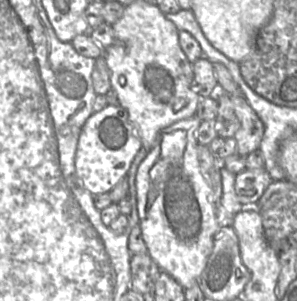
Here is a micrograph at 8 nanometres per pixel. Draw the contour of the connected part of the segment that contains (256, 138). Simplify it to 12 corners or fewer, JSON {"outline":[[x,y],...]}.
{"outline":[[232,96],[240,126],[236,153],[259,148],[264,124],[243,96]]}

